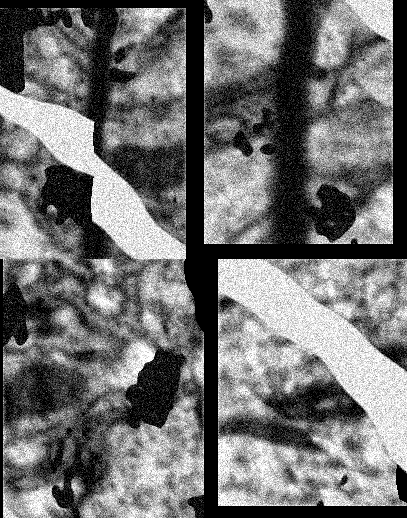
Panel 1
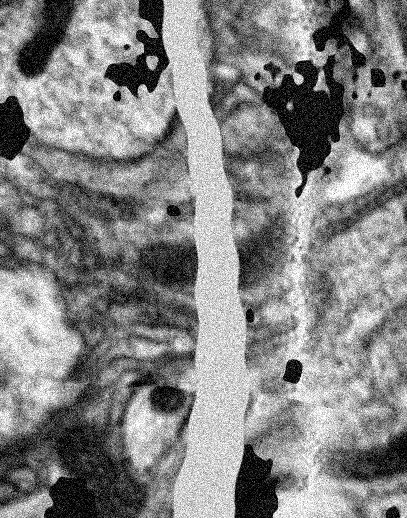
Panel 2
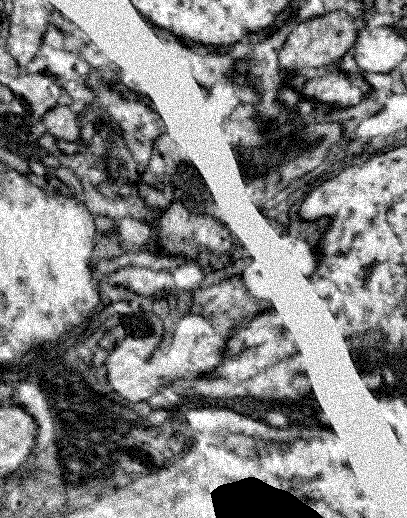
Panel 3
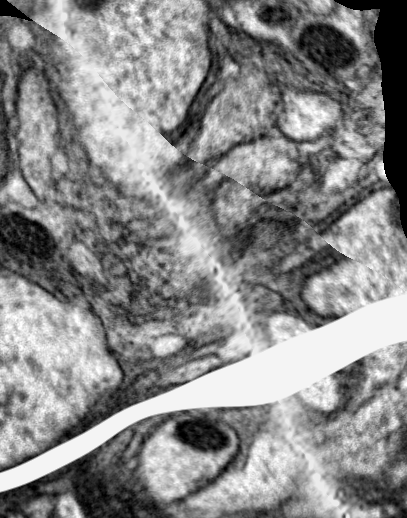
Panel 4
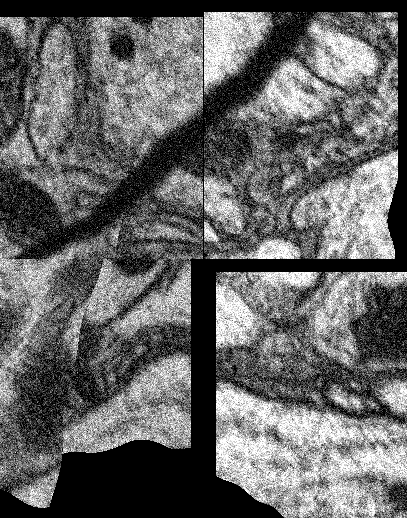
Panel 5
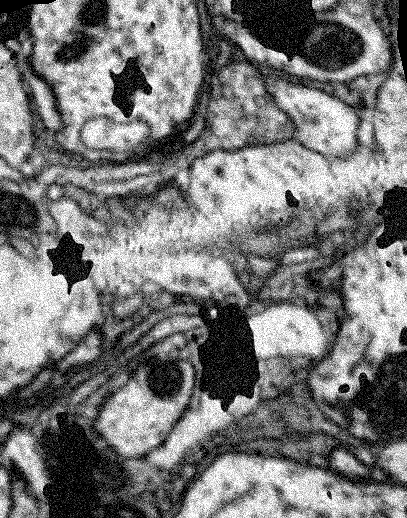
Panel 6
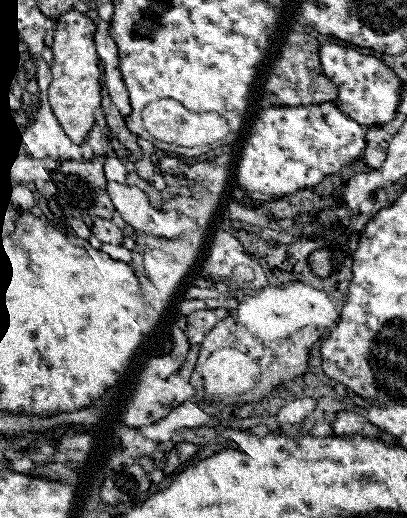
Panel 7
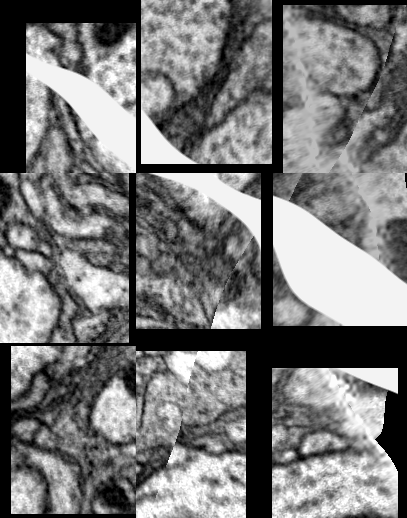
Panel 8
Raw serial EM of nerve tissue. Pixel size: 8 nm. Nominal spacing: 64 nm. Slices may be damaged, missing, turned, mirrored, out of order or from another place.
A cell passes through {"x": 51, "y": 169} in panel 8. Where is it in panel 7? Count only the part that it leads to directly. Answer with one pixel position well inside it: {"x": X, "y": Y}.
{"x": 115, "y": 169}

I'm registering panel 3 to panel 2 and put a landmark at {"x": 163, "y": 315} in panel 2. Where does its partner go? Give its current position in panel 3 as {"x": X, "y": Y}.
{"x": 171, "y": 241}

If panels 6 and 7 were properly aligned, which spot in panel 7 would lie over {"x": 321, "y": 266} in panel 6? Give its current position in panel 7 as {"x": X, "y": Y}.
{"x": 326, "y": 240}

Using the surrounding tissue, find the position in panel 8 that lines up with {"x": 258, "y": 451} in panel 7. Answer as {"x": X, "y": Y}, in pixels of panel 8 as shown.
{"x": 218, "y": 467}

